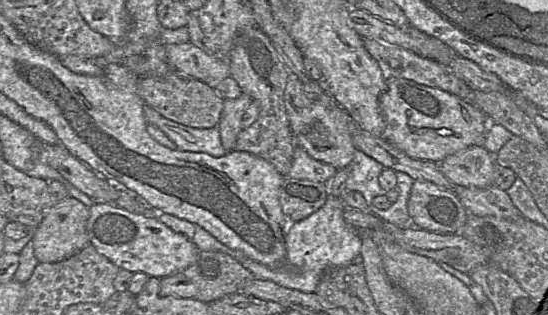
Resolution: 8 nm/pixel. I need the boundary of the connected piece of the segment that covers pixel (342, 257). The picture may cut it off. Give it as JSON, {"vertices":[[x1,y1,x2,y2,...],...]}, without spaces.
{"vertices":[[328,195,324,205,315,213,301,221,289,223,288,233,285,236,288,268,270,268,256,262,241,251,228,248,202,227,196,228,192,241,199,251,215,251,231,256,257,280,268,280,285,288,299,290,303,293,312,293,315,292,324,269,348,266,360,254,361,238,359,229,344,221,344,209,343,199]]}

